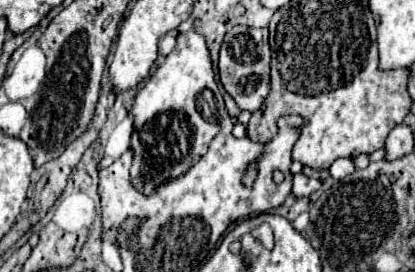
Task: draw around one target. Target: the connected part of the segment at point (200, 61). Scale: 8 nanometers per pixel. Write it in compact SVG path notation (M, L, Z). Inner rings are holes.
M195 30L179 34L175 50L135 96L131 114L135 116L131 182L141 194L151 194L169 178L185 174L207 152L221 120L227 116L205 36Z

